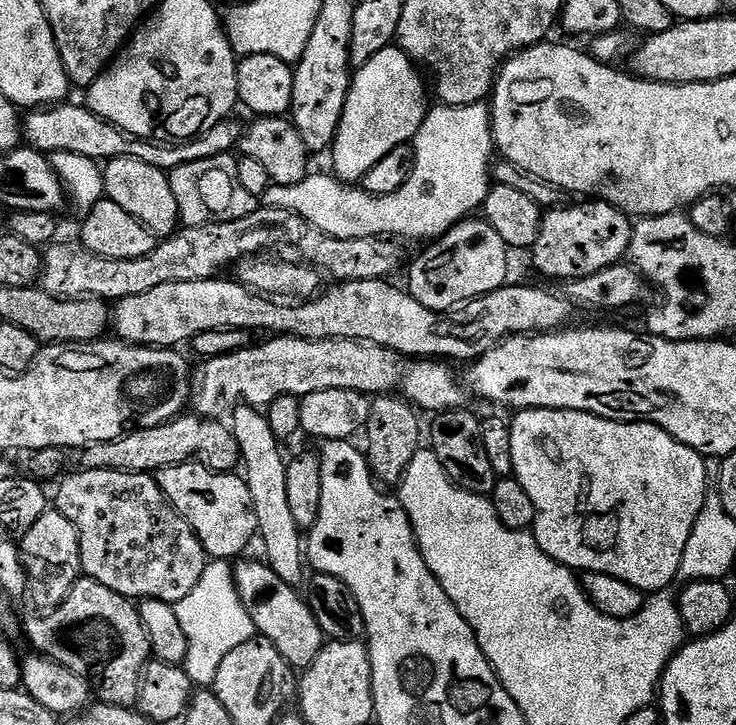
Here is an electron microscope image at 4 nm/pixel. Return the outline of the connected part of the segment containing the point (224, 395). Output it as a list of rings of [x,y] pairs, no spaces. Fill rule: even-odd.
[[[273,335],[265,340],[268,341],[257,348],[249,346],[228,356],[213,356],[203,361],[204,369],[195,373],[194,391],[190,397],[195,415],[201,418],[220,418],[224,411],[227,413],[233,406],[267,406],[283,396],[303,398],[318,390],[354,390],[372,398],[381,394],[399,393],[408,404],[420,410],[425,408],[431,414],[451,412],[463,405],[460,403],[464,400],[465,389],[462,384],[460,389],[455,374],[448,369],[451,367],[444,362],[433,362],[428,358],[402,358],[400,353],[389,348],[337,336],[330,340],[303,340],[297,336]]]

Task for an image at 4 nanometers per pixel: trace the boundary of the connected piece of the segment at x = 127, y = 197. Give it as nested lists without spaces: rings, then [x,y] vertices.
[[[119,156],[103,165],[104,195],[112,200],[126,214],[138,218],[152,231],[157,238],[167,238],[181,227],[178,214],[178,201],[174,198],[174,190],[170,190],[168,172],[162,168],[146,166],[146,162],[138,162],[129,156]]]

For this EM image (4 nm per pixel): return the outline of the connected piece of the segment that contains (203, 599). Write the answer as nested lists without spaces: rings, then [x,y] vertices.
[[[209,559],[202,570],[202,578],[198,578],[198,586],[194,586],[194,590],[190,590],[190,594],[186,594],[186,598],[174,607],[188,643],[188,653],[182,665],[186,674],[190,674],[193,685],[215,685],[218,666],[222,666],[226,654],[230,654],[230,650],[238,650],[242,642],[257,635],[252,616],[246,614],[246,606],[242,606],[233,565],[226,560]]]

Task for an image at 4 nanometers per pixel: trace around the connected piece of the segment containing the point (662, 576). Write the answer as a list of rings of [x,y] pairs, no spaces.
[[[526,408],[515,413],[516,417],[511,417],[512,433],[510,434],[510,454],[514,454],[514,466],[512,467],[512,476],[522,486],[522,490],[526,490],[526,494],[530,494],[530,502],[534,502],[534,514],[536,515],[536,523],[534,525],[534,535],[538,546],[550,557],[563,564],[566,568],[571,568],[577,573],[583,574],[586,572],[597,572],[598,574],[606,574],[610,578],[618,578],[622,582],[626,582],[632,588],[637,588],[639,592],[645,594],[655,594],[665,591],[669,587],[668,583],[675,578],[676,575],[681,575],[682,565],[686,560],[686,542],[690,542],[690,530],[694,530],[694,522],[698,518],[698,514],[702,514],[706,498],[710,494],[708,488],[708,468],[705,457],[700,453],[695,452],[690,446],[686,446],[682,442],[678,442],[670,434],[666,434],[666,430],[662,430],[656,424],[646,424],[637,422],[635,424],[625,424],[622,420],[607,420],[601,416],[595,416],[589,412],[575,412],[574,410],[558,410],[557,408]]]

